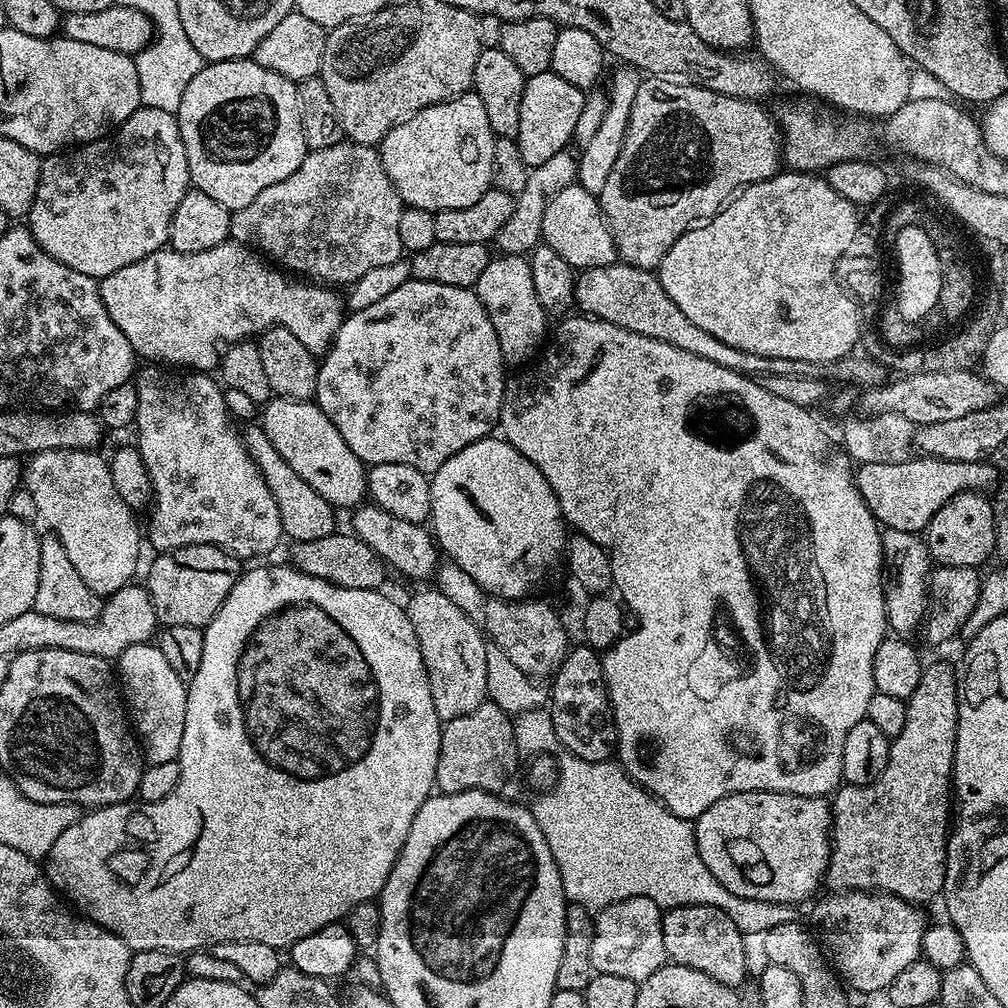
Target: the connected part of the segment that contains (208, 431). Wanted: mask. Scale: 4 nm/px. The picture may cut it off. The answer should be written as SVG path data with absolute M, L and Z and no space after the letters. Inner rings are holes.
M144 366L135 373L134 383L136 393L138 394L138 414L134 425L134 433L136 432L135 447L140 450L140 457L146 466L146 470L150 474L150 482L152 483L152 502L148 516L148 528L146 524L146 540L156 547L157 553L173 552L175 548L182 546L198 546L199 544L209 544L210 546L218 546L222 550L226 550L231 556L237 558L245 558L244 556L264 556L279 540L282 540L280 531L280 519L278 518L278 504L274 502L274 494L270 494L270 486L266 486L266 482L262 478L262 474L258 470L258 466L250 457L244 445L241 433L236 432L232 428L228 428L228 420L230 421L230 413L224 401L225 389L209 373L198 372L195 370L173 370L168 366Z

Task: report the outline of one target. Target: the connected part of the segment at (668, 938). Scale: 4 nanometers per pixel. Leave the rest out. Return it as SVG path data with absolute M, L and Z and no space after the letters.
M678 906L669 908L662 915L662 946L666 946L666 957L678 966L690 966L690 970L700 970L714 978L714 982L722 982L722 986L739 989L744 980L744 967L748 964L748 948L744 933L714 906Z

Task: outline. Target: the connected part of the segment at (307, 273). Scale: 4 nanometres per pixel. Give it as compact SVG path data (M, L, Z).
M341 142L334 146L311 149L305 155L302 166L298 166L298 170L294 170L294 174L290 174L290 178L282 178L282 182L274 182L274 186L266 186L266 190L262 190L262 194L258 194L258 198L254 198L254 202L250 202L250 206L235 209L230 216L230 236L237 244L251 245L253 249L259 250L269 261L275 262L281 269L287 270L289 273L299 274L309 281L319 282L324 286L340 286L336 284L350 286L355 280L362 278L362 274L366 274L378 266L390 266L390 262L401 259L404 247L402 238L398 238L398 217L402 214L404 207L394 182L390 182L390 178L382 166L379 151L371 144Z

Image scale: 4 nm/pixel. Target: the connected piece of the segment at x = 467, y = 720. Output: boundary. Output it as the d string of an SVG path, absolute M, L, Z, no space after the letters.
M491 702L480 704L478 710L470 710L470 714L462 714L462 718L443 721L435 787L441 793L466 790L499 793L518 759L512 721L509 713Z

